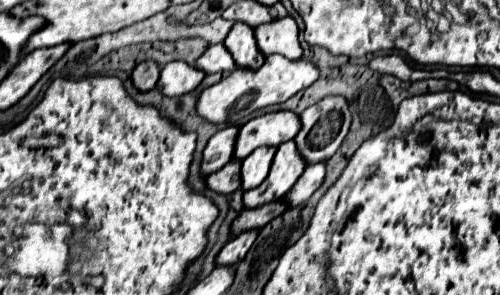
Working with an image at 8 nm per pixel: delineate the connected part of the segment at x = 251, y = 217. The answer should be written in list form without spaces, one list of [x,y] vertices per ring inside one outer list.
[[[283,200],[279,202],[271,202],[271,204],[265,204],[265,206],[259,206],[259,208],[251,208],[251,210],[243,210],[239,212],[239,216],[233,220],[231,224],[231,238],[233,236],[239,236],[241,232],[247,232],[251,228],[263,228],[267,222],[271,222],[273,218],[277,218],[279,214],[283,214],[287,210],[287,204]]]

